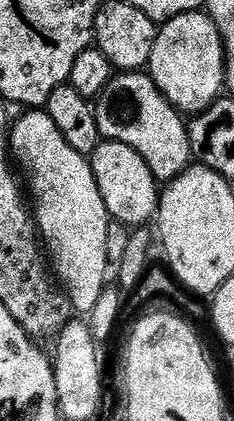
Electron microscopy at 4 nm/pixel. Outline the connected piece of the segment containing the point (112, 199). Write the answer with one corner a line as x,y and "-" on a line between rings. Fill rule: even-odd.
102,140
91,154
91,164
99,183
99,195
103,195
103,203
107,203
107,211
112,220
136,227
145,225
148,221
150,224
156,218
159,182
153,178
151,167
147,167
141,156
127,147
127,143

